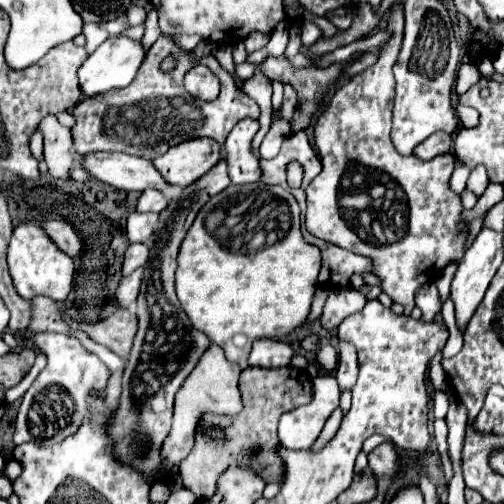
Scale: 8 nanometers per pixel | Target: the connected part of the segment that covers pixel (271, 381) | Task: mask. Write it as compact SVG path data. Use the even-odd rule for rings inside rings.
M248 367L246 371L242 371L240 391L242 391L244 409L236 417L218 417L218 415L204 417L202 425L198 427L198 439L192 453L180 463L180 477L182 477L184 487L196 493L198 499L212 497L218 477L226 471L226 467L238 461L234 453L240 453L242 449L248 449L250 445L258 445L258 455L254 457L252 467L268 483L282 481L284 461L276 453L276 445L278 445L276 425L282 413L288 413L312 401L312 383L308 377L310 375L306 369L294 369L294 367L282 367L282 369Z

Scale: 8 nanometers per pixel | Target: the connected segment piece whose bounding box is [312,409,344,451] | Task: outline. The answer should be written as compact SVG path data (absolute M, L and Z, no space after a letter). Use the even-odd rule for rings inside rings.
M336 409L336 411L328 417L328 421L326 421L326 425L324 425L324 429L322 429L318 441L316 441L316 445L312 447L312 451L320 451L320 447L324 447L326 441L330 441L330 439L336 435L336 431L338 431L338 427L340 427L340 423L342 423L342 417L344 417L342 409Z

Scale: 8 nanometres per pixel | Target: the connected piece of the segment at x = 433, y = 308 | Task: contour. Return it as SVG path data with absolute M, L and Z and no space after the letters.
M434 283L422 285L416 291L416 305L422 309L422 321L432 321L434 315L440 311L440 297Z

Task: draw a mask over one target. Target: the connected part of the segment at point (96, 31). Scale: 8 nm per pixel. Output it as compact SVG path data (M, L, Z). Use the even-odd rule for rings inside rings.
M86 23L82 33L86 35L86 51L88 51L88 53L92 53L104 39L110 37L108 31L104 31L102 27L98 27L98 25L94 25L94 23Z

